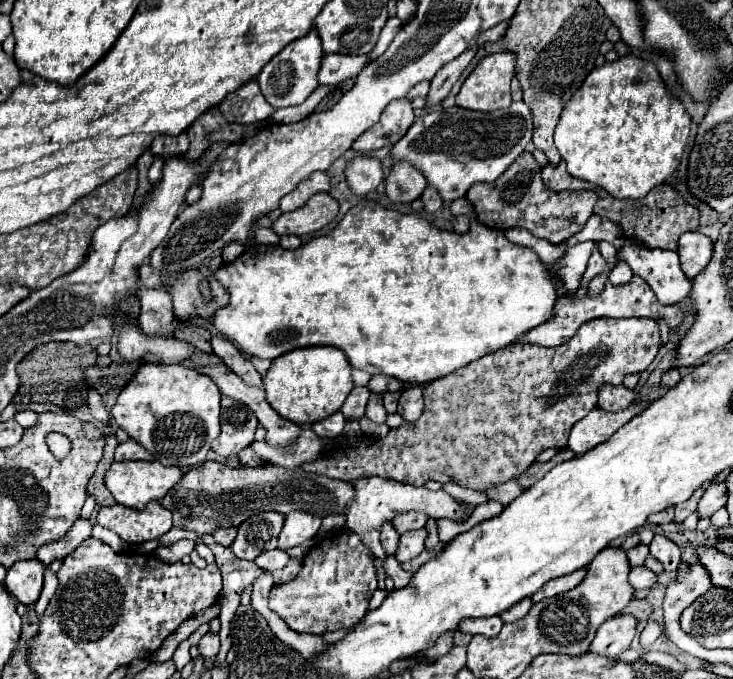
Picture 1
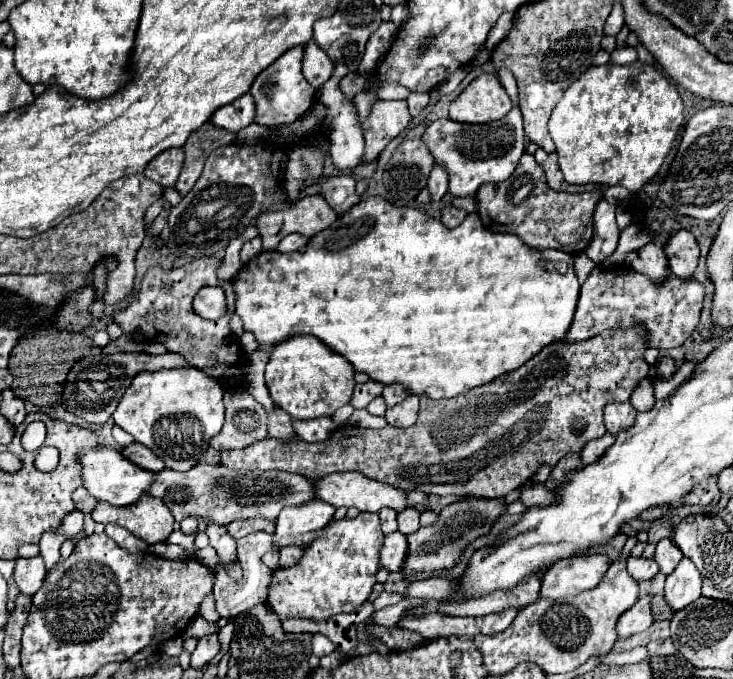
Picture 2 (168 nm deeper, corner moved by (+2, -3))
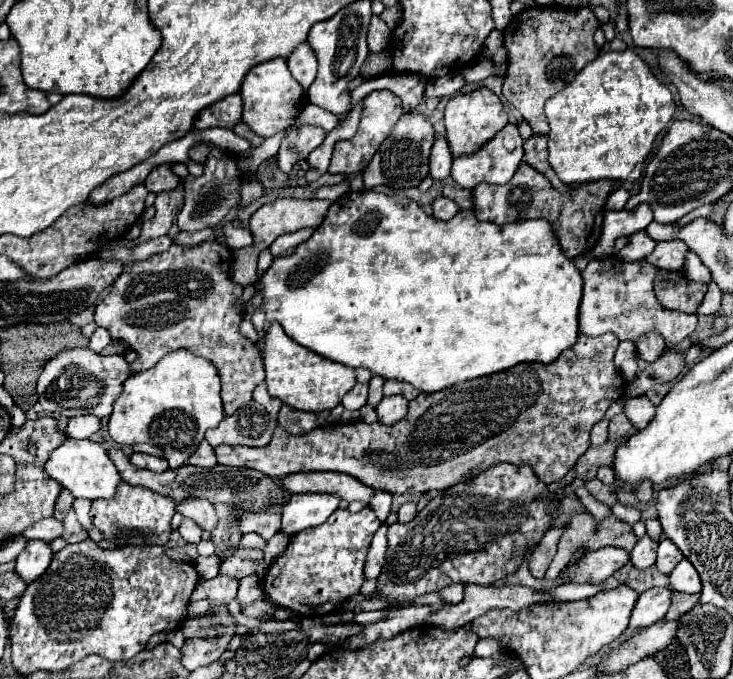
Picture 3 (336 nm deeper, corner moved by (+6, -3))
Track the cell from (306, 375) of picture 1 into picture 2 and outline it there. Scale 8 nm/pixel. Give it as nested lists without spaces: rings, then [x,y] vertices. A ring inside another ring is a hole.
[[[294,335],[272,349],[270,361],[266,363],[266,385],[270,389],[274,403],[282,407],[286,413],[290,413],[294,419],[316,419],[324,415],[330,417],[338,407],[350,403],[356,381],[354,381],[354,367],[346,359],[342,359],[342,355],[332,353],[322,341],[310,335]]]

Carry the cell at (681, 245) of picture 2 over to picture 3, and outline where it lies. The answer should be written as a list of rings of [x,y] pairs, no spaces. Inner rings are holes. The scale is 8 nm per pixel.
[[[662,241],[662,243],[656,243],[654,253],[650,253],[650,257],[646,257],[646,261],[652,263],[654,267],[660,267],[666,271],[680,271],[684,267],[686,251],[688,251],[686,243]]]

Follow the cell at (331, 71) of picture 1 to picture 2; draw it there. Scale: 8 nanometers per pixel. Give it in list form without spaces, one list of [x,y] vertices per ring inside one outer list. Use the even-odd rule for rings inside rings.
[[[310,41],[304,47],[304,57],[302,57],[302,75],[306,77],[306,81],[314,89],[320,89],[326,83],[326,79],[330,79],[332,71],[334,65],[330,65],[330,57],[314,41]]]

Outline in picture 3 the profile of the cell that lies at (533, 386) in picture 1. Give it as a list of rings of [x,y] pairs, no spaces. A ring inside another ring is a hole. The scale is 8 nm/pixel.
[[[612,333],[600,337],[580,335],[578,341],[552,363],[520,363],[506,371],[464,381],[432,395],[420,393],[410,401],[408,415],[396,425],[368,425],[364,421],[354,421],[340,423],[340,431],[332,427],[316,427],[306,435],[290,435],[282,427],[276,427],[272,441],[266,447],[218,445],[214,447],[214,453],[220,465],[250,467],[278,479],[302,471],[338,471],[356,477],[376,491],[392,495],[444,491],[456,483],[470,481],[474,475],[498,463],[528,465],[542,483],[554,483],[560,481],[590,447],[590,429],[594,423],[604,419],[616,399],[624,397],[626,381],[614,367],[614,353],[618,345],[620,339]]]

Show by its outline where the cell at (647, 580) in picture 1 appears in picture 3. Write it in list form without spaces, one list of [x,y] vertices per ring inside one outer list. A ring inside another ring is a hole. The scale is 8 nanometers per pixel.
[[[642,537],[638,539],[636,547],[632,549],[630,553],[630,561],[636,569],[648,569],[656,563],[656,547],[658,547],[658,541],[652,541],[650,537]]]

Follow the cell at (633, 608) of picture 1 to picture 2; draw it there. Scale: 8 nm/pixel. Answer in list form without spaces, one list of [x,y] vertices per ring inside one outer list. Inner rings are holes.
[[[662,595],[654,597],[654,617],[656,619],[668,619],[668,621],[674,617],[674,609],[668,605],[668,601]]]

